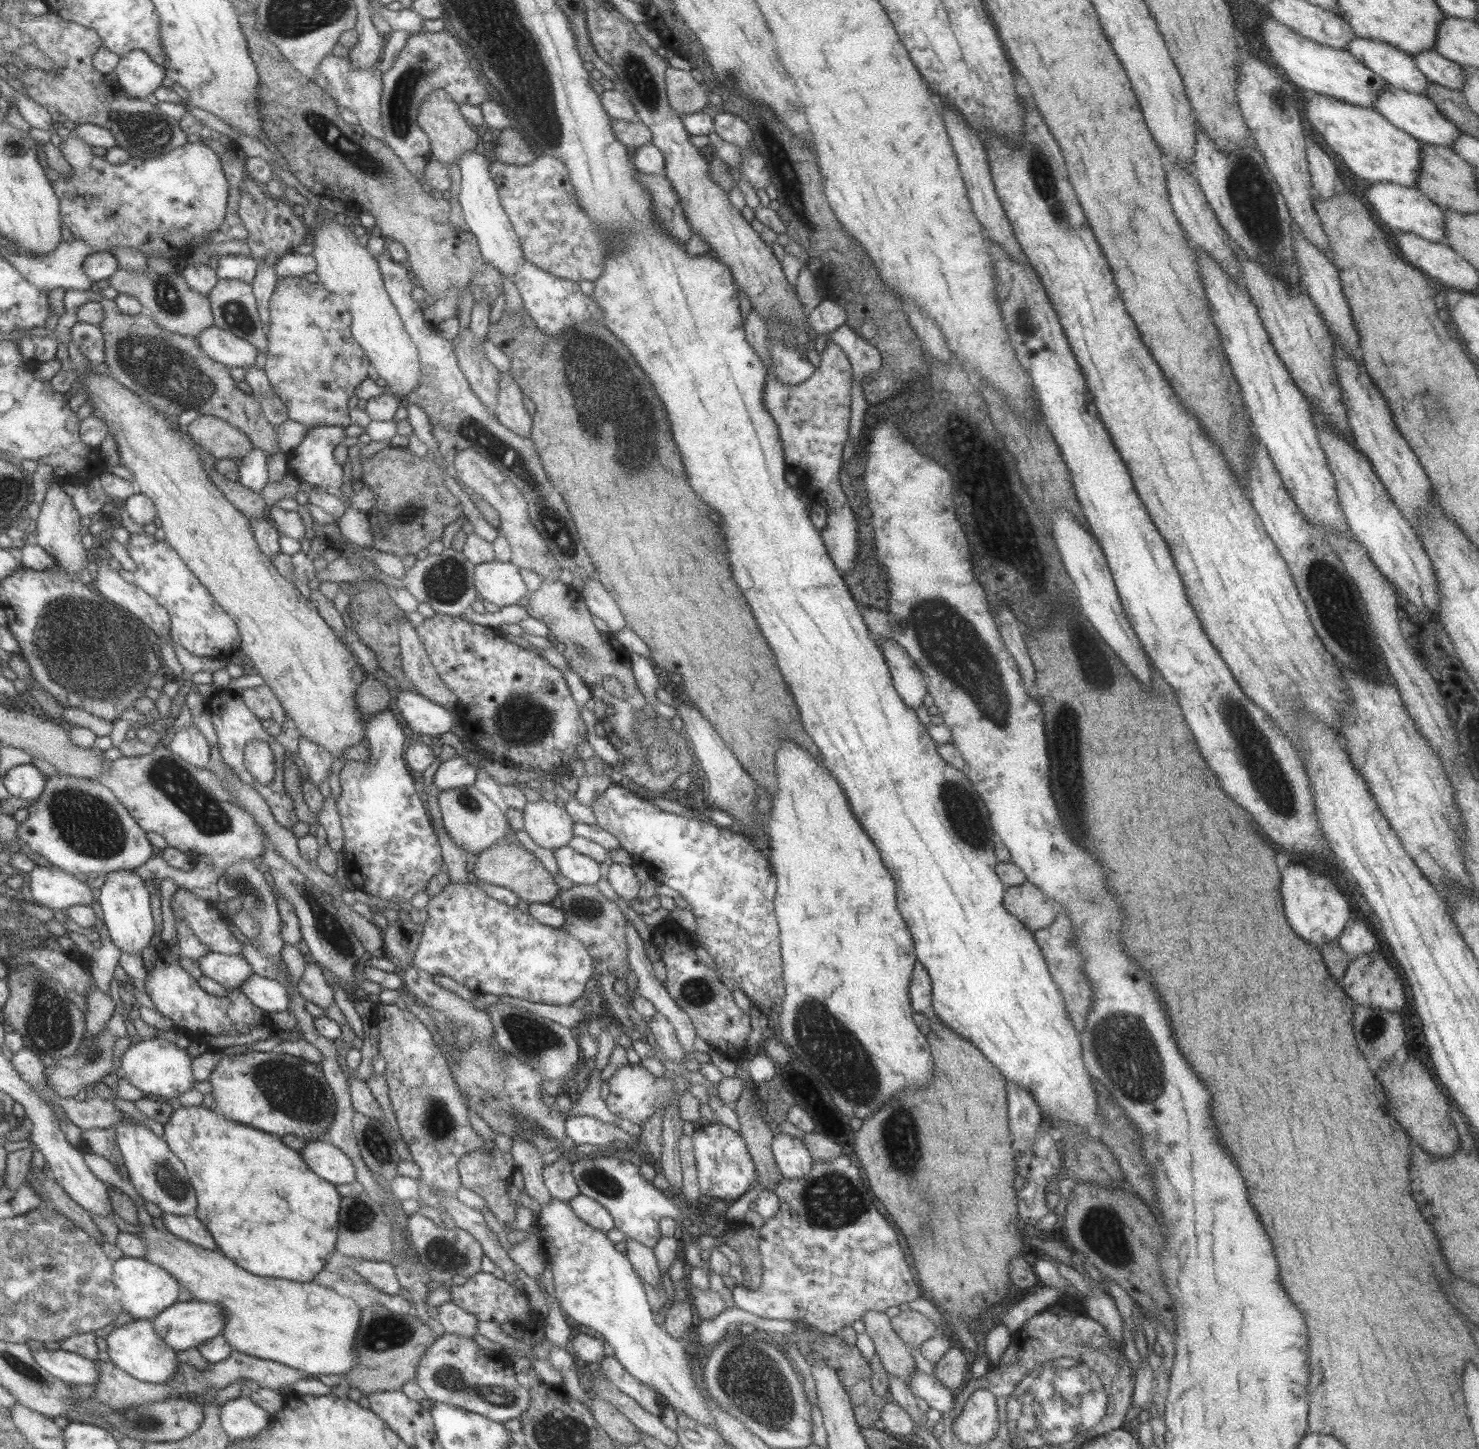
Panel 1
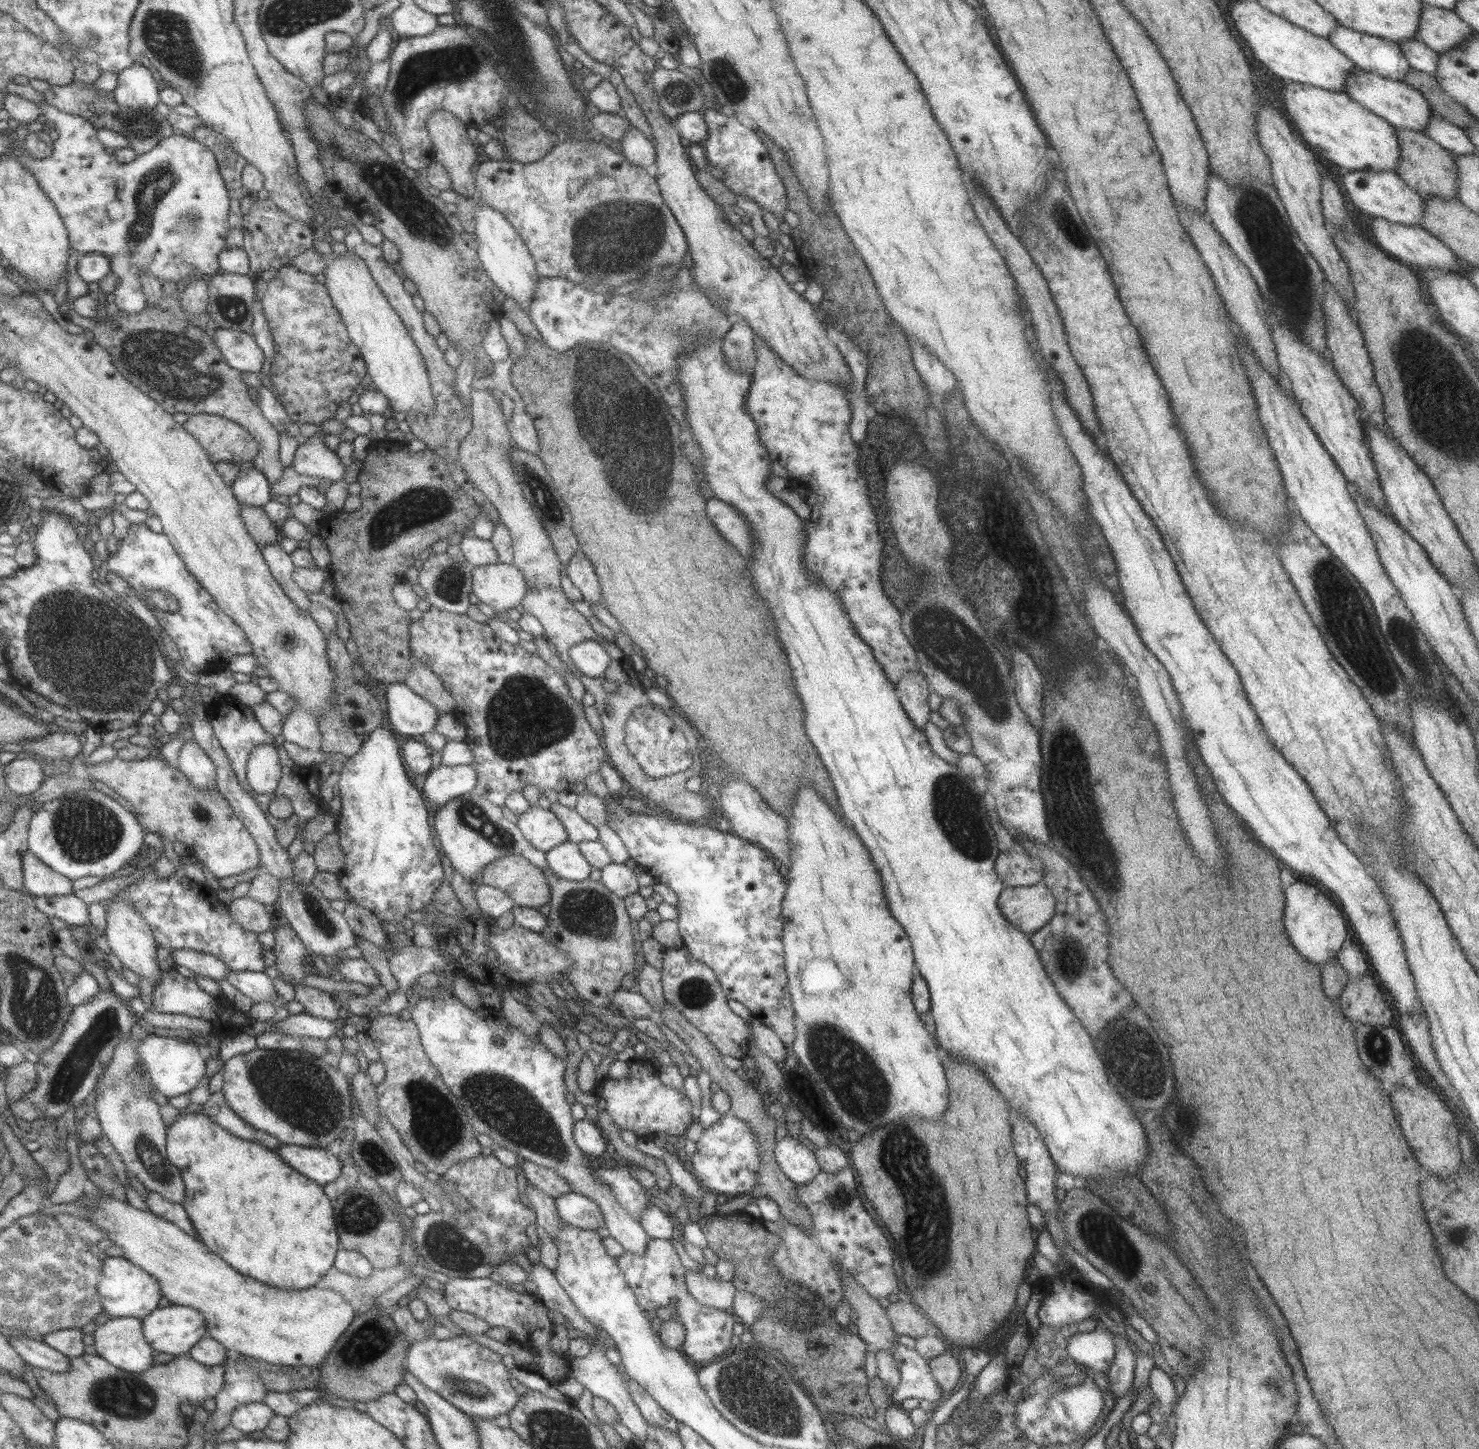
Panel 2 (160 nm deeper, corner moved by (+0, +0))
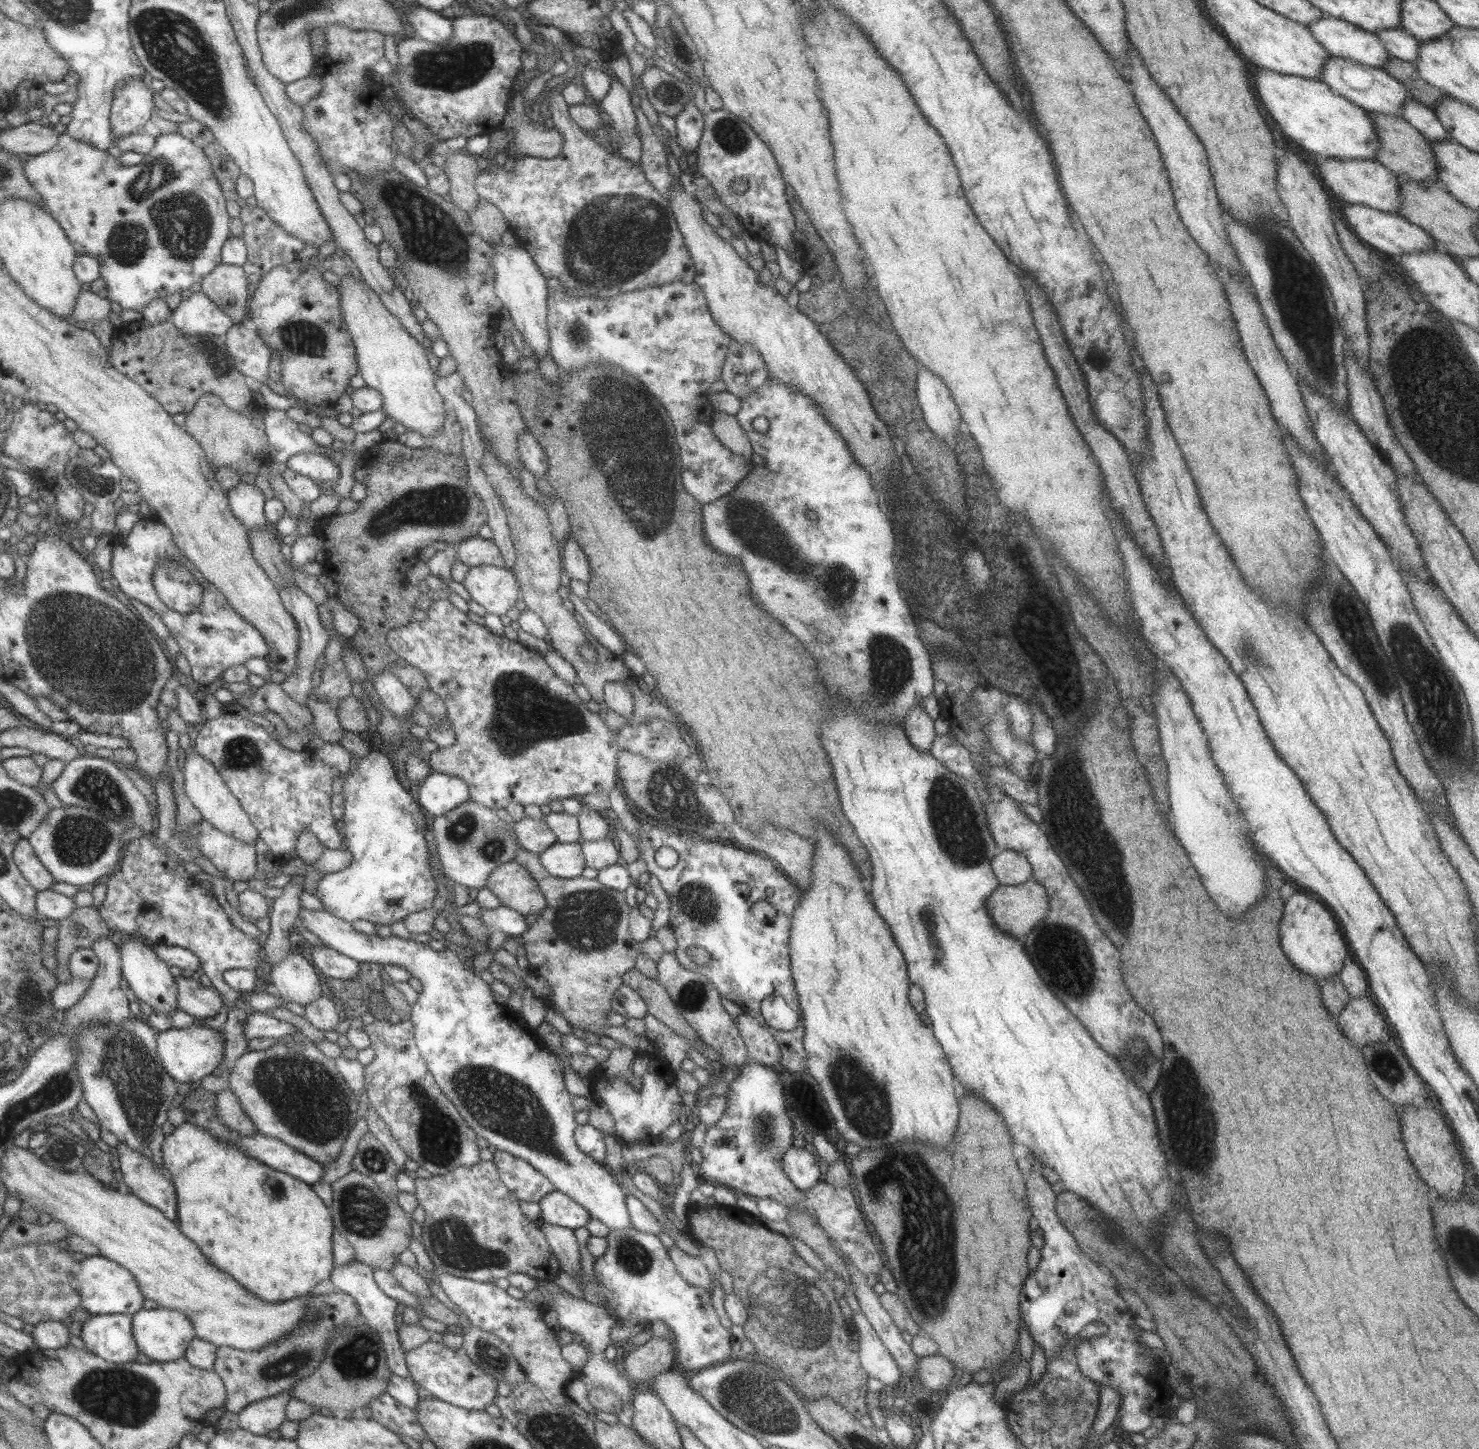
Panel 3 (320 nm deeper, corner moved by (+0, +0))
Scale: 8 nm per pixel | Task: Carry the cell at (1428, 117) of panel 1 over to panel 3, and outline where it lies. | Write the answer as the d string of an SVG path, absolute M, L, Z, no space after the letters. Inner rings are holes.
M1343 57L1327 58L1320 68L1318 79L1327 84L1334 93L1369 112L1400 116L1402 102L1407 97L1411 97L1405 86L1382 68L1367 66Z

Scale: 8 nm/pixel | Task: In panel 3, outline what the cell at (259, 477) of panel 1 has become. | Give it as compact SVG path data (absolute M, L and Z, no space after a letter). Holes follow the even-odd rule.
M239 482L227 493L227 499L231 514L239 520L248 533L266 525L263 510L265 499L255 484Z

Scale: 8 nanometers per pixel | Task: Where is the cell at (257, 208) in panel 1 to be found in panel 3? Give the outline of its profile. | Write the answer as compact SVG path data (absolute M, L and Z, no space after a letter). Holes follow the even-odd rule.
M243 206L240 209L239 219L241 225L243 225L242 240L246 247L246 262L241 266L241 269L247 276L255 274L262 277L275 266L295 261L297 254L306 247L303 245L303 241L287 235L279 225L273 223L267 217L267 214L257 206Z

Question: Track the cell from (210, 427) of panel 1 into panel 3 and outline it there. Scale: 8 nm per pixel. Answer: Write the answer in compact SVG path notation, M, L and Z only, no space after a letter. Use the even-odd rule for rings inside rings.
M205 393L199 396L193 408L185 413L182 426L204 450L207 464L213 471L225 467L232 468L241 475L257 473L260 464L270 458L262 410L253 402L247 405L246 410L252 412L252 415L231 410L223 404L222 398L213 393Z

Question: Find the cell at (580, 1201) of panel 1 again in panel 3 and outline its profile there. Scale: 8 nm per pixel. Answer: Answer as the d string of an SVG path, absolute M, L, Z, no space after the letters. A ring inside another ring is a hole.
M553 1190L538 1202L541 1209L540 1220L545 1223L574 1230L585 1227L591 1216L585 1208L579 1206L571 1198Z

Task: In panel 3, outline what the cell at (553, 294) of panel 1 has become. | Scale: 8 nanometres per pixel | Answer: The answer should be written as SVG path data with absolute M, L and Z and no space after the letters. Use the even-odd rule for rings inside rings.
M546 278L549 286L547 297L547 326L549 334L550 360L555 362L558 372L581 370L588 364L604 362L613 364L641 383L655 396L657 402L667 410L681 447L681 485L695 500L705 504L727 495L752 470L748 460L733 454L715 438L709 427L714 408L707 400L709 387L720 378L727 347L731 339L723 333L712 319L701 287L695 282L671 283L648 286L641 290L622 292L609 298L571 296L562 292L563 287L555 278Z

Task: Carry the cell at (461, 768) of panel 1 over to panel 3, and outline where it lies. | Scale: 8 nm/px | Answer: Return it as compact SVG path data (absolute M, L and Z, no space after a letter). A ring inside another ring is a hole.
M431 771L418 785L417 802L433 816L445 815L469 799L467 783L458 776Z

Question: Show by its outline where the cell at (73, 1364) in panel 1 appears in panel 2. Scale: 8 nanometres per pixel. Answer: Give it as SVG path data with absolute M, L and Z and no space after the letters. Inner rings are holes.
M12 1334L11 1344L17 1352L35 1369L51 1369L53 1372L66 1372L71 1366L71 1359L66 1354L55 1350L45 1341L38 1342L26 1335Z

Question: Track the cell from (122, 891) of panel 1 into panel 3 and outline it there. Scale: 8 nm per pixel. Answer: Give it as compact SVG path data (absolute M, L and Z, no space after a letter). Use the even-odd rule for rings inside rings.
M115 936L121 953L122 977L128 982L128 988L136 996L136 1000L146 1002L153 1008L153 1012L146 1018L151 1028L164 1031L171 1028L171 1021L167 1014L177 1009L177 983L169 973L169 966L154 953L149 946L143 946L145 940L135 936Z

